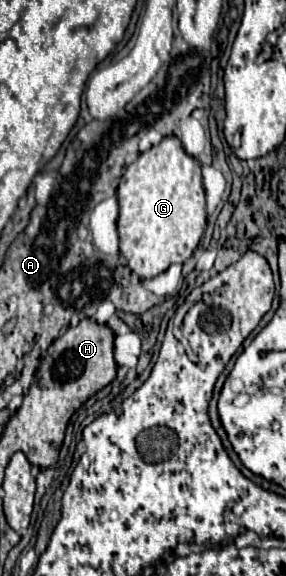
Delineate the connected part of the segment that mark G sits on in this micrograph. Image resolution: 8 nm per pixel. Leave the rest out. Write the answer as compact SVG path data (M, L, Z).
M164 137L124 169L118 187L118 235L126 265L140 279L154 279L174 263L184 263L206 227L206 197L200 165L186 155L176 137Z

